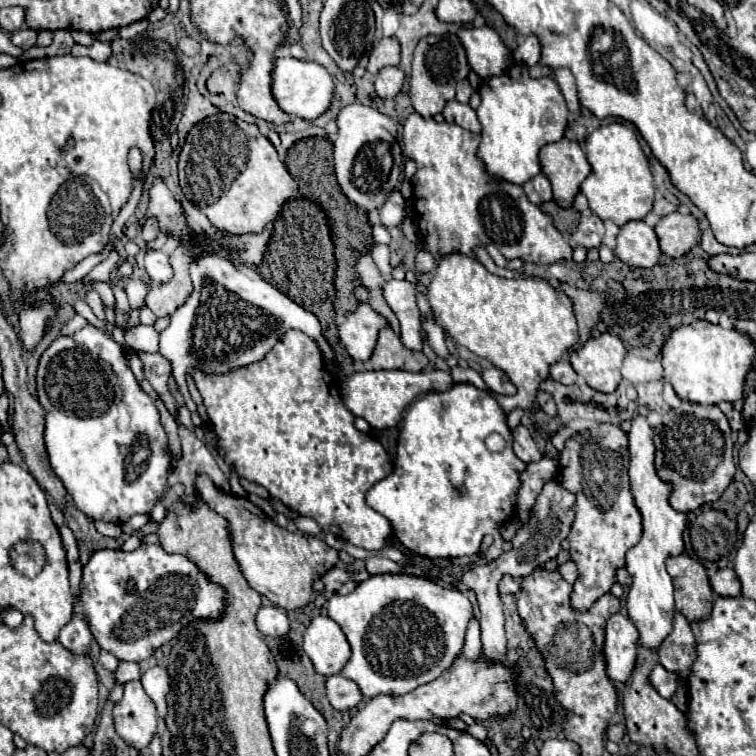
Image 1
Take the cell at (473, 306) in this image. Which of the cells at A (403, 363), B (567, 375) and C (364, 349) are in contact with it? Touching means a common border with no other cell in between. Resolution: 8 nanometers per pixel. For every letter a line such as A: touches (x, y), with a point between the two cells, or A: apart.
A: apart
B: touches (552, 364)
C: apart

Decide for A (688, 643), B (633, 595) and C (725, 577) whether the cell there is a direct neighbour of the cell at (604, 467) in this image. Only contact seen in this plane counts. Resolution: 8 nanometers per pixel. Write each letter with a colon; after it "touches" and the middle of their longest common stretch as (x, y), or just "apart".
A: apart
B: touches (633, 500)
C: apart

